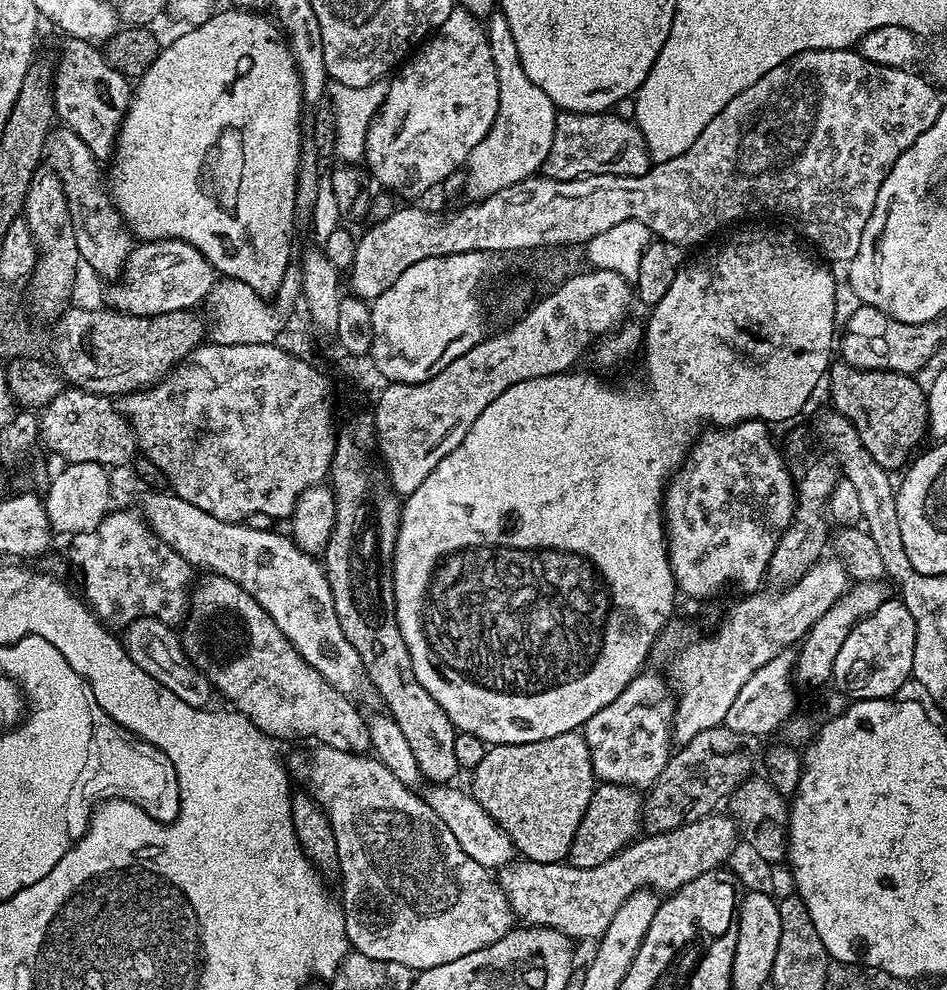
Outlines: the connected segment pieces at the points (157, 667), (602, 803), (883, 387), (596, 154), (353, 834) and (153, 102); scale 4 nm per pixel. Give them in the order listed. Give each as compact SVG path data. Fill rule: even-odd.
M153 616L138 618L123 629L122 643L128 651L128 657L146 674L150 674L153 684L170 690L170 694L181 704L195 708L207 708L213 702L214 689L206 674L186 654L181 633L175 627Z
M597 783L590 798L590 806L586 806L586 814L574 834L567 863L576 868L602 866L602 862L617 856L641 835L643 819L644 796L637 789L619 784Z
M836 362L826 373L826 388L832 395L835 411L841 412L858 430L862 446L870 450L870 458L878 466L889 470L903 469L913 459L914 453L921 447L928 430L928 394L925 385L920 385L915 375L902 372L883 372L882 370L862 370L843 362Z
M557 111L554 122L554 140L550 142L550 152L546 154L543 175L552 180L573 180L583 176L614 174L615 176L637 176L646 174L654 161L646 146L646 138L635 120L617 116L615 111L606 112L565 112Z
M320 744L313 748L316 749L313 750L312 757L308 760L308 784L306 784L306 788L307 791L312 793L312 797L324 807L325 814L330 818L330 826L334 826L334 838L338 842L338 862L340 863L338 877L340 876L340 888L344 891L344 896L342 895L344 925L346 926L349 945L351 945L355 951L366 954L366 958L378 958L382 962L398 962L402 966L411 968L413 973L419 974L426 970L430 970L434 966L446 966L446 962L454 962L454 958L466 958L466 954L474 954L474 950L482 950L486 946L498 942L498 938L502 938L508 932L512 931L514 927L512 907L506 898L506 894L501 890L497 877L493 875L489 869L478 866L478 862L474 862L474 858L470 858L470 854L466 854L466 850L462 850L462 846L458 846L458 841L455 840L454 834L450 834L450 830L446 830L446 825L442 823L442 818L438 818L438 814L434 814L434 810L430 810L430 806L426 806L423 795L417 794L413 789L403 785L380 760L373 758L371 755L358 752L347 752L346 750L336 750L325 744Z
M229 7L229 12L217 11L206 22L189 27L173 44L165 43L160 49L154 66L139 77L132 93L132 101L120 127L116 141L112 172L116 181L111 181L110 191L117 210L124 217L128 231L137 241L181 240L190 242L212 263L221 277L238 282L246 282L252 289L265 298L272 295L284 284L288 272L288 259L292 256L292 227L296 224L296 179L300 165L300 119L305 119L306 105L302 94L302 82L294 54L288 49L283 32L267 15L259 12L246 12L243 8Z

